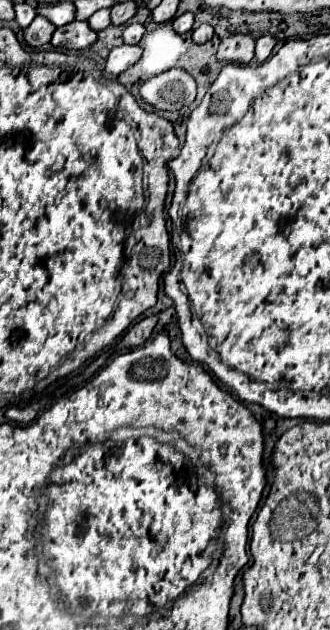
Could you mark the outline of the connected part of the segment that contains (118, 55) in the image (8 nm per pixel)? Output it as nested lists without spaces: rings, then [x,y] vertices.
[[[120,45],[114,47],[106,59],[106,71],[112,75],[120,75],[128,67],[136,65],[138,59],[142,57],[142,47],[140,45]]]

